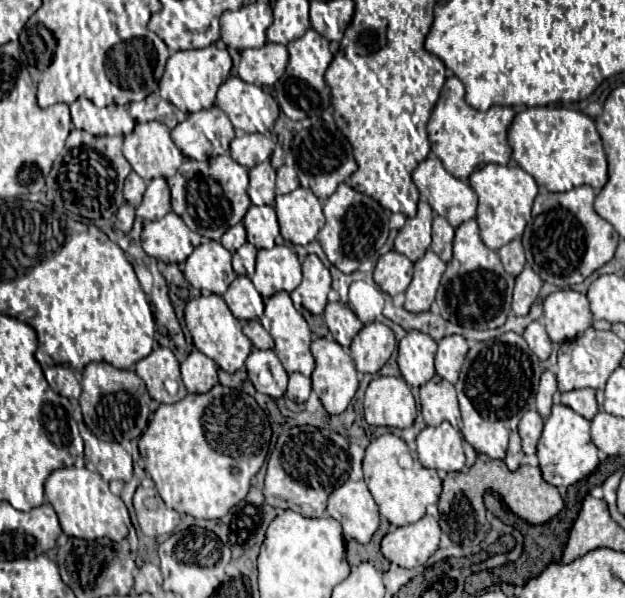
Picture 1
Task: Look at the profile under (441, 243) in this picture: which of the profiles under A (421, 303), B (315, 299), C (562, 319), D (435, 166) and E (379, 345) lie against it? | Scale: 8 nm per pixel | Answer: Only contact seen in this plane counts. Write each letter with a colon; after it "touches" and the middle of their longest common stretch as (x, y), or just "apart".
A: touches (438, 255)
B: apart
C: apart
D: touches (446, 220)
E: apart

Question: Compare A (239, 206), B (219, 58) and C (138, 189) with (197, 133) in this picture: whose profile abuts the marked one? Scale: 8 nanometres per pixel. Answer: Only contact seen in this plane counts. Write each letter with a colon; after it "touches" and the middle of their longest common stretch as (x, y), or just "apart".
A: touches (200, 160)
B: touches (201, 109)
C: apart

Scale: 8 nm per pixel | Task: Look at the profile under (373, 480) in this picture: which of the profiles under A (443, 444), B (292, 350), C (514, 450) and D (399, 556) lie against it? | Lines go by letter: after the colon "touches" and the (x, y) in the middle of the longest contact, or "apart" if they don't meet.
A: touches (419, 461)
B: apart
C: apart
D: touches (410, 523)

